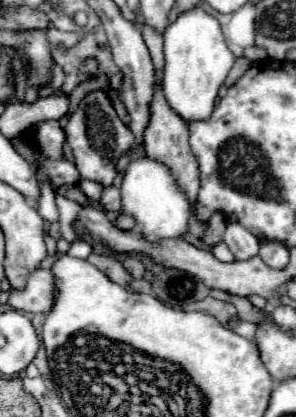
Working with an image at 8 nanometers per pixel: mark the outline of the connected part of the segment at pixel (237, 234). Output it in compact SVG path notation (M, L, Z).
M228 223L224 233L224 243L230 247L230 251L238 261L252 259L260 251L260 241L250 231L240 227L240 223Z

